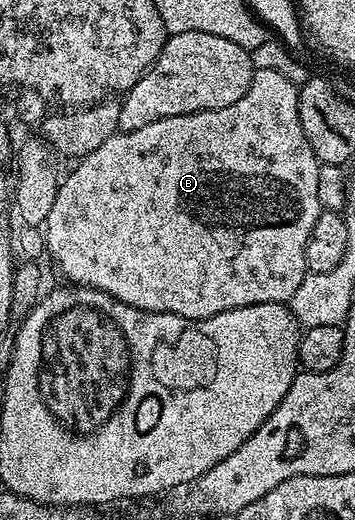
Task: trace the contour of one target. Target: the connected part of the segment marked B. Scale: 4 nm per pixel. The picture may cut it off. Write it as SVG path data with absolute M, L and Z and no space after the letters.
M254 69L254 77L248 86L248 90L244 94L244 98L239 98L237 102L232 102L232 106L224 106L216 110L208 110L207 112L193 112L192 114L184 114L183 116L173 116L172 118L160 118L160 122L151 122L149 126L144 126L140 130L132 130L131 132L123 132L121 130L114 133L112 138L108 138L108 142L103 142L97 150L92 150L92 154L81 157L77 161L78 164L70 173L65 173L64 179L58 185L58 193L56 194L56 202L49 211L47 220L44 223L45 233L45 251L48 256L58 263L58 268L67 276L69 283L74 286L83 288L95 288L104 294L108 294L112 298L116 298L120 302L124 302L133 308L139 308L145 312L171 312L177 316L183 316L189 320L203 320L204 318L212 318L221 312L228 310L236 310L244 306L256 306L257 304L286 304L292 294L296 294L296 290L300 286L300 282L306 276L306 259L304 258L304 246L308 246L308 234L312 234L312 226L316 226L316 218L322 212L320 206L320 197L318 185L320 179L320 170L318 169L318 159L312 150L312 146L308 142L308 138L304 138L304 130L300 126L300 110L298 109L298 89L299 85L292 83L283 74L277 73L276 70Z

